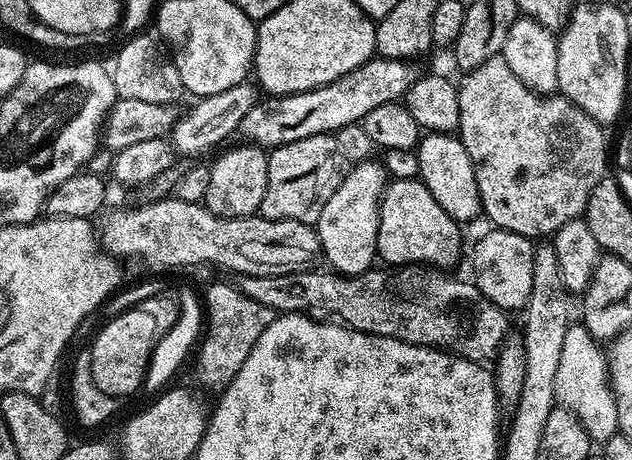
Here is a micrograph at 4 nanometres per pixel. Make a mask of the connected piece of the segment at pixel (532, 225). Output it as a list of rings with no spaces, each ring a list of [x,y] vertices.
[[[502,55],[490,57],[488,61],[481,63],[476,69],[470,70],[466,74],[467,77],[463,82],[458,82],[459,91],[459,128],[457,136],[463,142],[465,151],[469,151],[471,162],[475,168],[477,175],[477,187],[481,195],[481,203],[483,204],[482,212],[487,213],[487,217],[492,226],[497,229],[504,229],[509,232],[516,232],[517,235],[525,236],[530,239],[539,239],[542,233],[547,235],[554,234],[564,223],[569,220],[578,218],[580,214],[587,208],[587,197],[593,191],[593,187],[597,187],[597,183],[602,181],[607,169],[607,137],[604,126],[598,121],[594,121],[584,109],[578,109],[573,102],[567,100],[562,95],[544,95],[535,93],[525,83],[521,83],[513,71],[509,69],[509,65]]]

